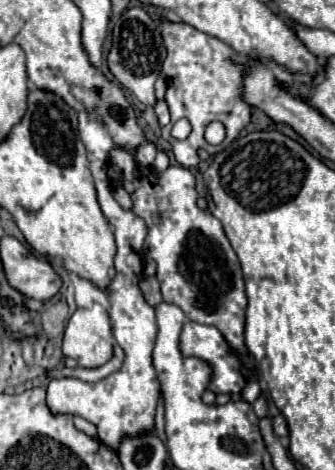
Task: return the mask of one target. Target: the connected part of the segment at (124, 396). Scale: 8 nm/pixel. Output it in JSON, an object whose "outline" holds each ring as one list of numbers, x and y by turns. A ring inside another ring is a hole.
{"outline":[[81,111,79,113,79,137,87,149,87,159,91,165,91,173,97,187,97,199,101,205,101,211,105,219,109,221,115,241,117,241,117,255,115,255,115,277,105,289,109,299,109,317,113,325,113,335,119,347,125,353,123,365,119,371,107,375,101,381,87,383,73,377,61,377,53,379,47,387,47,405,51,413,69,413,69,415,81,415,83,419,91,421,99,429,99,441,109,445,117,451,121,437,143,433,145,429,153,429,153,417,155,407,159,399,159,379,157,371,151,361,153,341,157,335,157,323,153,307,145,301,141,293,141,279,143,279,143,253,139,247,143,247,147,237,147,225,141,217,137,217,131,209,125,211,111,195,111,181,109,181,109,151,111,149,123,149,119,147,101,117,95,111]]}

